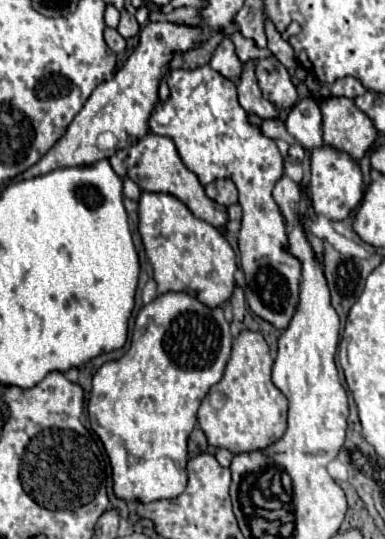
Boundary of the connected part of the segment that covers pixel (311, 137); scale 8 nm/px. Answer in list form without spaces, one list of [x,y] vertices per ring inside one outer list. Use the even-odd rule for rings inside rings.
[[[313,99],[299,101],[287,115],[287,131],[303,149],[317,149],[323,145],[321,139],[321,111]]]

